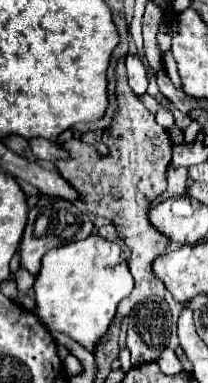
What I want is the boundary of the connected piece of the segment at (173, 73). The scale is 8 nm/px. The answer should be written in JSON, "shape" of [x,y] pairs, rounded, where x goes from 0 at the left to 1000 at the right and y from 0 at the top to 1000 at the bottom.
{"shape":[[[793,133],[793,138],[784,138],[784,175],[793,175],[793,191],[813,196],[822,217],[832,217],[851,232],[880,232],[880,222],[870,222],[870,206],[861,206],[861,191],[851,191],[841,154],[832,154],[832,144],[822,144],[813,133]]]}

